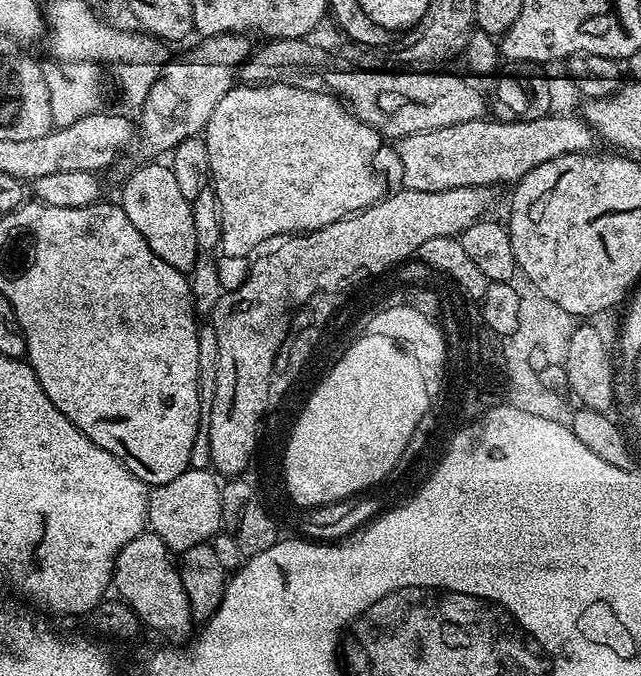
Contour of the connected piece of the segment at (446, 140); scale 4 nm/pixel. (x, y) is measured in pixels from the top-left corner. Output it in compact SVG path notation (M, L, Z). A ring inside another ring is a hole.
M549 114L538 118L537 120L509 120L507 122L495 118L485 118L483 120L475 120L474 122L462 122L454 126L442 126L442 130L430 130L429 132L419 132L418 134L410 134L403 137L399 141L400 144L400 176L404 179L403 187L410 192L445 192L446 190L454 190L455 188L492 188L496 184L508 184L518 182L530 170L534 170L538 166L542 166L542 162L550 162L559 156L572 154L574 152L591 152L593 151L594 133L583 119L577 118L575 115L553 115Z

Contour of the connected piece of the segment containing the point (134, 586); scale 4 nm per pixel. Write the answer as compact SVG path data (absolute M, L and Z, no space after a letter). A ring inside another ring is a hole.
M145 530L139 536L135 536L118 554L114 592L115 588L120 595L117 597L127 604L138 618L150 620L158 628L179 630L194 614L186 598L180 569L173 553L169 552L162 538L158 538L151 530Z

